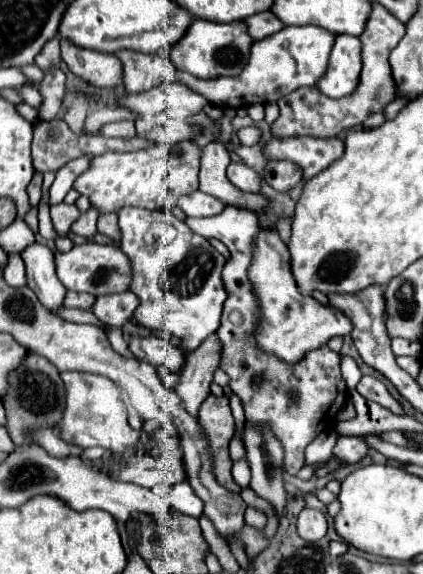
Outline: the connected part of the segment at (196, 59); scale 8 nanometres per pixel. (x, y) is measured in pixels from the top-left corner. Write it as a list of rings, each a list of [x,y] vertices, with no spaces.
[[[193,19],[187,33],[181,37],[181,43],[173,45],[169,51],[169,61],[185,73],[191,73],[199,79],[213,79],[223,75],[239,75],[249,59],[253,39],[247,35],[245,23],[213,23],[213,21],[201,21]]]

